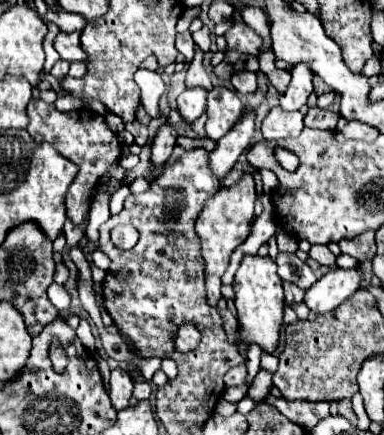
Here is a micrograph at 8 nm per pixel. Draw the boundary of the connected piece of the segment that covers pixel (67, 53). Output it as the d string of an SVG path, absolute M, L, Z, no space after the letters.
M79 31L75 33L57 33L55 37L55 49L65 61L85 61L83 49L79 45Z

